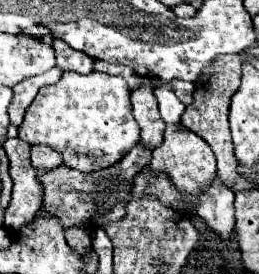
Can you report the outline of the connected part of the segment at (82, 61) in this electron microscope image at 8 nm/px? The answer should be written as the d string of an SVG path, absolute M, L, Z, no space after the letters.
M55 40L53 50L55 50L59 70L71 70L77 74L89 74L93 70L93 60L87 54L69 48L65 42Z

